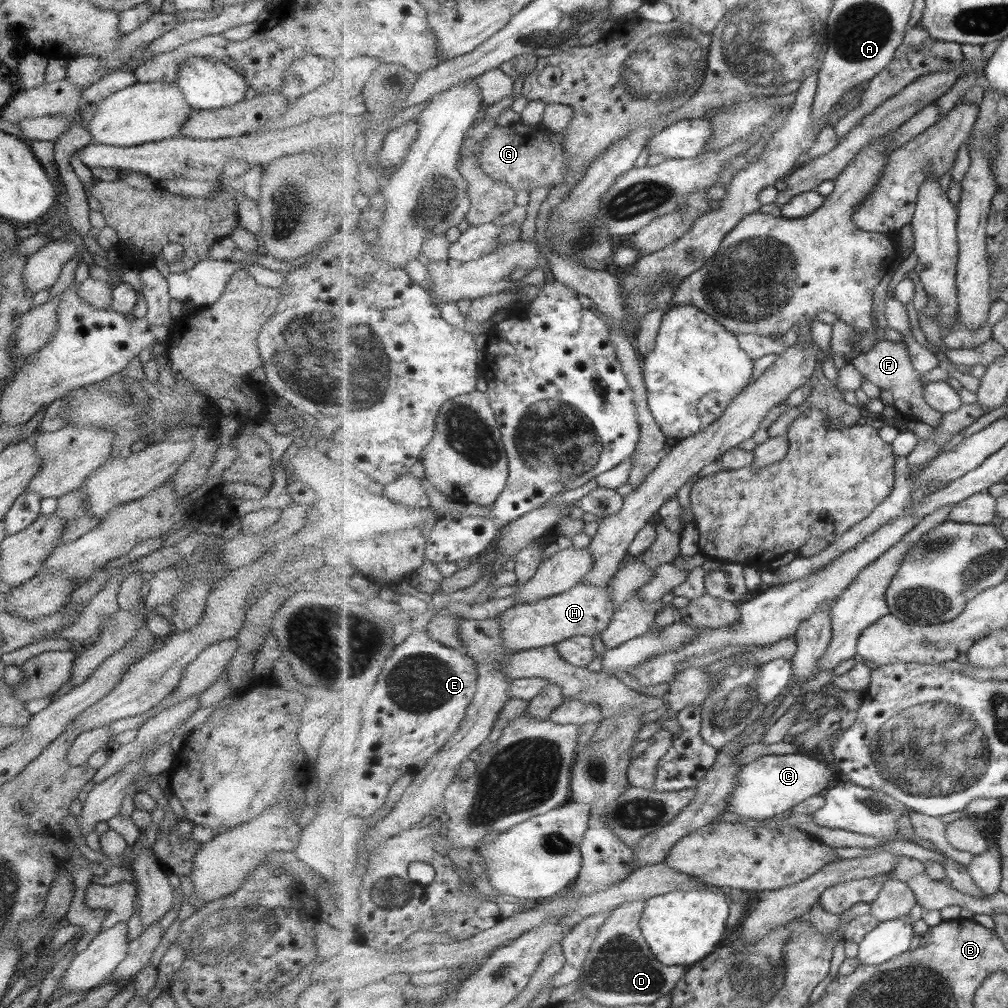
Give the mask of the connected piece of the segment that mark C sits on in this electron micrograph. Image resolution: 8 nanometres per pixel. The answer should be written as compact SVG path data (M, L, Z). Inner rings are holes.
M796 752L786 755L766 755L740 769L736 779L736 791L730 795L727 812L744 818L776 820L780 814L788 813L798 804L812 796L826 794L843 778L823 758Z

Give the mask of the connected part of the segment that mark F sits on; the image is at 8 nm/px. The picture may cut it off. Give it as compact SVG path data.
M879 341L877 347L872 351L868 351L859 357L855 356L852 364L864 374L864 377L877 385L880 389L889 389L894 396L894 408L897 412L907 417L913 418L915 421L921 421L935 428L942 427L945 415L936 411L934 407L926 400L925 386L928 383L920 380L924 374L916 371L912 356L908 354L908 346L904 343Z

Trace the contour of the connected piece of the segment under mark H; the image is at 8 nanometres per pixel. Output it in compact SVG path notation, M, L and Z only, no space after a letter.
M580 583L576 588L558 596L551 596L528 602L516 604L500 616L503 627L504 640L508 650L522 652L546 646L555 646L560 641L570 639L576 635L595 637L604 634L614 621L616 606L614 606L612 583L606 588L596 588L594 584Z

